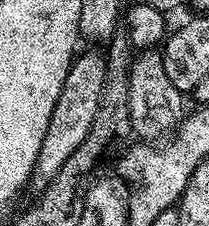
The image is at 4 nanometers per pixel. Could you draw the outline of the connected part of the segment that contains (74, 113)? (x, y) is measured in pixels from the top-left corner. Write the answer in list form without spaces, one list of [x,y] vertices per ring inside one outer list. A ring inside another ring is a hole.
[[[80,51],[71,61],[71,69],[61,86],[61,94],[57,98],[57,106],[53,106],[53,114],[49,118],[49,130],[45,132],[45,142],[41,144],[41,154],[35,163],[34,183],[39,186],[50,184],[51,179],[69,162],[69,154],[85,142],[85,134],[89,134],[89,126],[93,126],[93,118],[97,118],[97,110],[101,106],[101,94],[105,86],[105,70],[107,57],[95,52]]]

